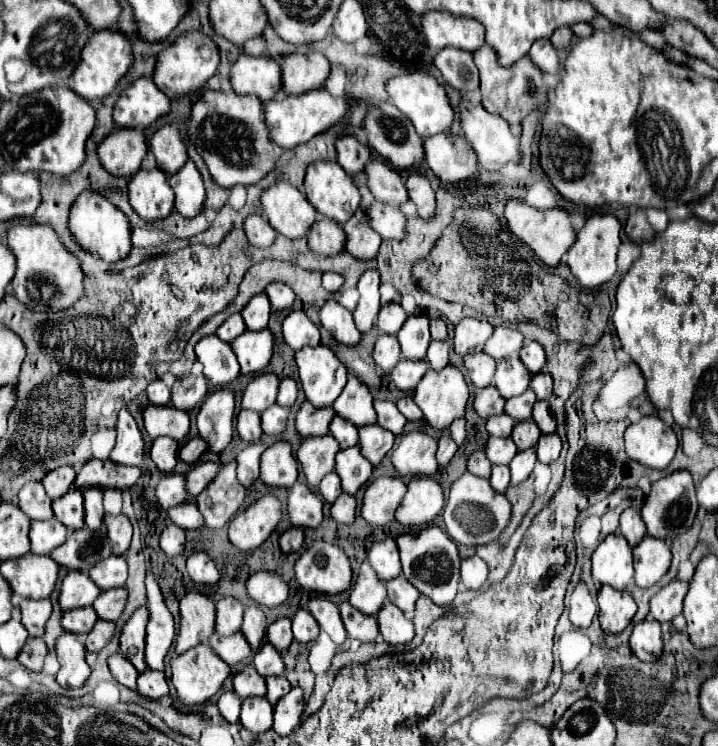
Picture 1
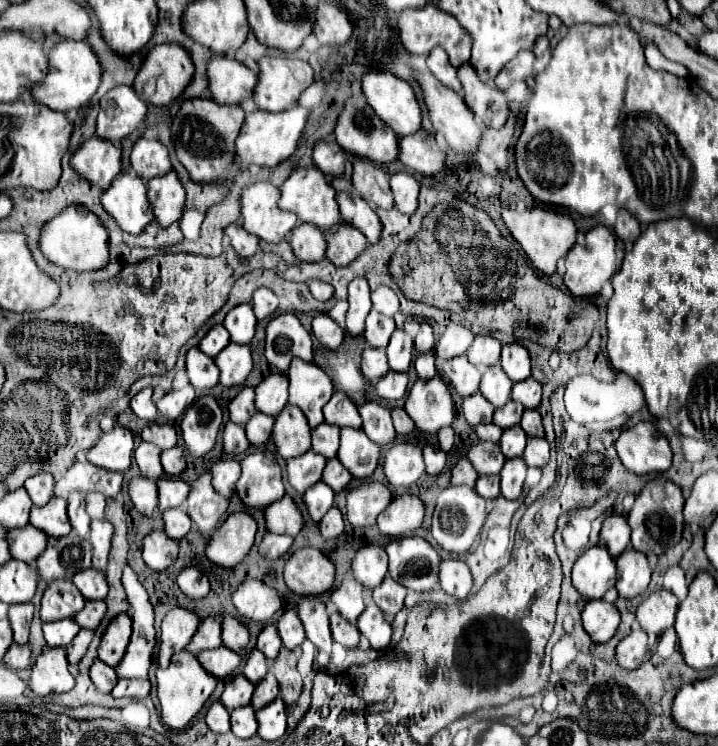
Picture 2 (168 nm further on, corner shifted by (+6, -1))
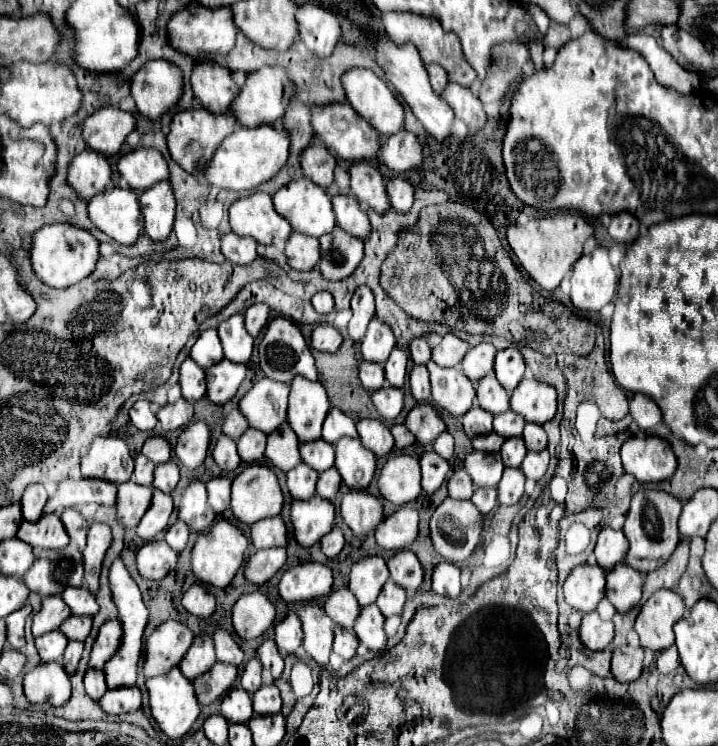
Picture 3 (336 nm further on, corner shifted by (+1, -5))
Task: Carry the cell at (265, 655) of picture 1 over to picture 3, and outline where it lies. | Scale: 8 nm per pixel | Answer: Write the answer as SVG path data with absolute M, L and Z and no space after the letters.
M253 657L253 659L245 665L245 669L243 669L243 673L241 673L241 687L243 687L245 691L249 691L251 695L261 687L261 663L259 663L257 657Z

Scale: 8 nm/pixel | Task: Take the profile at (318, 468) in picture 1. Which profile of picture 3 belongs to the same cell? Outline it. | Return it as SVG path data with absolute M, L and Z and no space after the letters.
M305 463L297 465L287 473L287 489L293 499L311 499L315 495L319 473L307 467Z

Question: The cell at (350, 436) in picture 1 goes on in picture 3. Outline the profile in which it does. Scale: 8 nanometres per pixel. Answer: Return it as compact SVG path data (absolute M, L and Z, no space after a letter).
M317 439L317 441L311 441L311 443L303 443L301 445L301 461L305 465L309 465L311 469L315 469L317 473L323 473L323 471L333 467L335 449L333 449L333 445L329 445L323 439Z

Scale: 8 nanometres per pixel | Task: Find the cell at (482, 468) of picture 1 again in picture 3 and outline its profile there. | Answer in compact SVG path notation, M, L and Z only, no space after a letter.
M457 469L447 483L447 491L449 491L451 499L471 499L473 483L463 469Z

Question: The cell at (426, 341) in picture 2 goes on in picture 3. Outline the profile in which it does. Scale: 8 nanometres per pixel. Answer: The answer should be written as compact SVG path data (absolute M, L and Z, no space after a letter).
M423 337L411 341L409 353L411 353L411 359L415 365L425 365L431 359L431 347L427 345L427 341Z

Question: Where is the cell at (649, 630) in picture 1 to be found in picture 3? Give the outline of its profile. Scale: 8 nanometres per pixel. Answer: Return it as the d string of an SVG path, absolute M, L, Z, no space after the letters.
M623 645L613 651L611 659L611 675L619 683L635 681L643 669L643 649L639 645Z

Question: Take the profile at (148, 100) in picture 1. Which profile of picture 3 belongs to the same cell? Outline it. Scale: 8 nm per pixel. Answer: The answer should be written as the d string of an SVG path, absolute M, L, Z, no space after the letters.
M103 107L85 119L81 129L89 149L101 155L117 155L125 137L135 129L135 117L117 107Z

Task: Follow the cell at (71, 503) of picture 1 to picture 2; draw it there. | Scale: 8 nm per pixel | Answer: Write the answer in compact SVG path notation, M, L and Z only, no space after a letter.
M52 497L44 507L32 507L30 525L42 529L50 537L64 537L72 531L66 507L66 499L60 497Z

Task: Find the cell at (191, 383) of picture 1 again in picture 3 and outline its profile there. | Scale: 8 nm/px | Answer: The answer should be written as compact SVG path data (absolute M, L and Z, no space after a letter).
M177 399L175 403L161 407L157 411L157 419L159 419L163 431L183 429L193 419L193 403L189 403L185 399Z

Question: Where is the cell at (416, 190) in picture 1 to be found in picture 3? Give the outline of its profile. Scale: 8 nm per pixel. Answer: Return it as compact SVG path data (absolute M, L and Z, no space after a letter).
M389 179L387 181L387 193L389 193L389 201L391 201L391 207L395 211L409 211L411 205L413 205L413 185L405 179Z

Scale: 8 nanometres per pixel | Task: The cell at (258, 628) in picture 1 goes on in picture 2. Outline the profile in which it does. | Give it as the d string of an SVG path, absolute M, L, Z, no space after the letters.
M226 615L224 621L222 621L222 643L228 649L232 649L232 651L236 651L238 655L244 657L248 641L250 641L248 627L240 619L236 619L232 615Z

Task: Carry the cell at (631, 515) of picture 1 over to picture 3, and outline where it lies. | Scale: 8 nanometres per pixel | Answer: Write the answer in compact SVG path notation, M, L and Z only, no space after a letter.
M603 527L599 531L599 539L595 545L595 559L603 571L611 571L617 563L623 561L629 543L623 531L615 531L611 527Z

